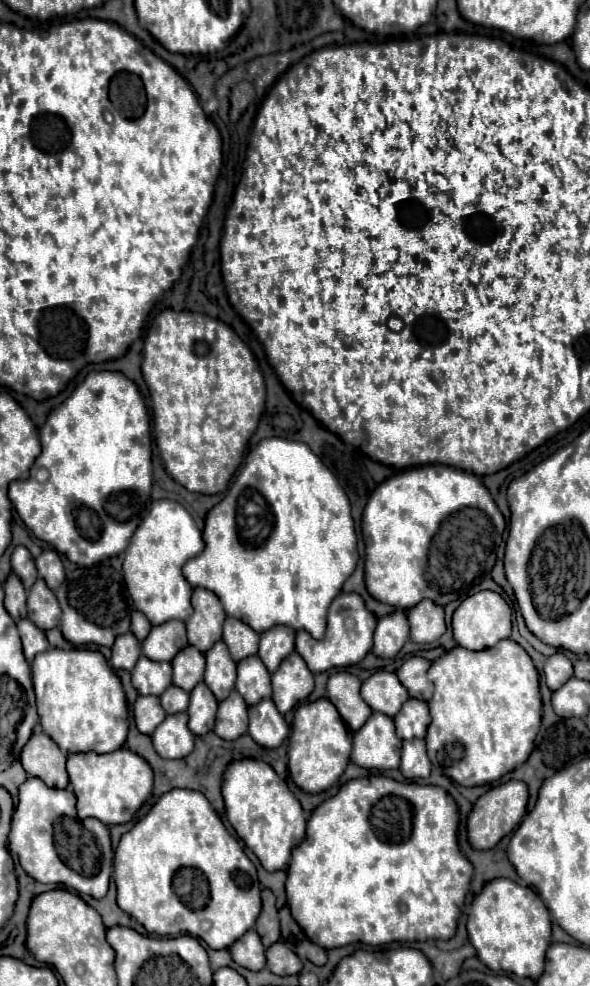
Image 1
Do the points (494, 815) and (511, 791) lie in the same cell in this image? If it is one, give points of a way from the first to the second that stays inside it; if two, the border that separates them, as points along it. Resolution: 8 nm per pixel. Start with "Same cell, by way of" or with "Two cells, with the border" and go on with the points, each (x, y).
Same cell, by way of (502, 802)

